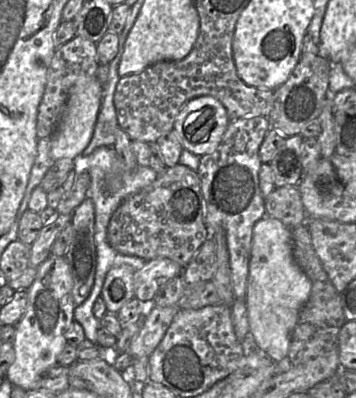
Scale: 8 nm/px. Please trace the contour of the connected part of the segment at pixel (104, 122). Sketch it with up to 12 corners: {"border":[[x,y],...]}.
{"border":[[108,64],[108,81],[92,139],[83,151],[88,157],[100,146],[113,147],[118,127],[112,93],[116,83],[116,64]]}

